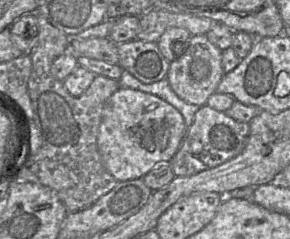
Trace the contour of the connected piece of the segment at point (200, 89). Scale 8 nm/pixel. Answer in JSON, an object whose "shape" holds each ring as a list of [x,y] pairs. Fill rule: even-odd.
{"shape":[[[193,35],[184,53],[170,62],[167,80],[172,90],[185,102],[198,106],[206,105],[210,95],[215,93],[224,76],[222,50],[212,44],[206,35]]]}

